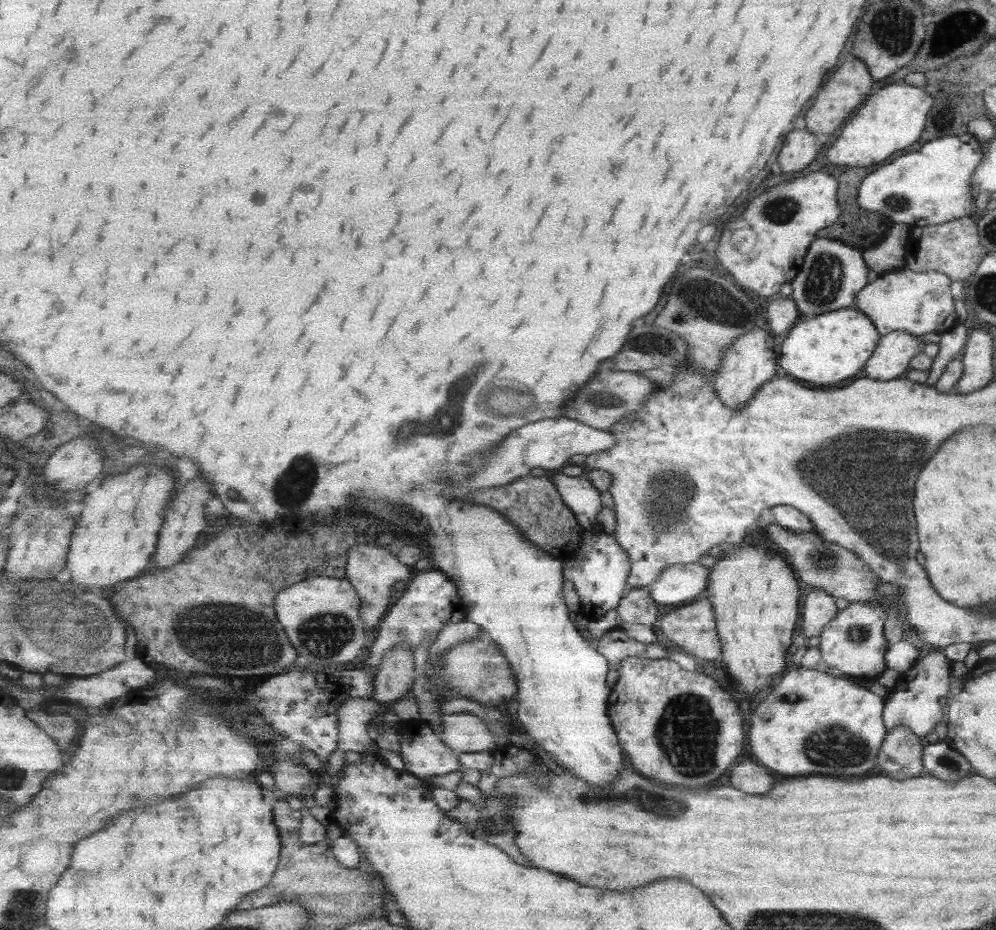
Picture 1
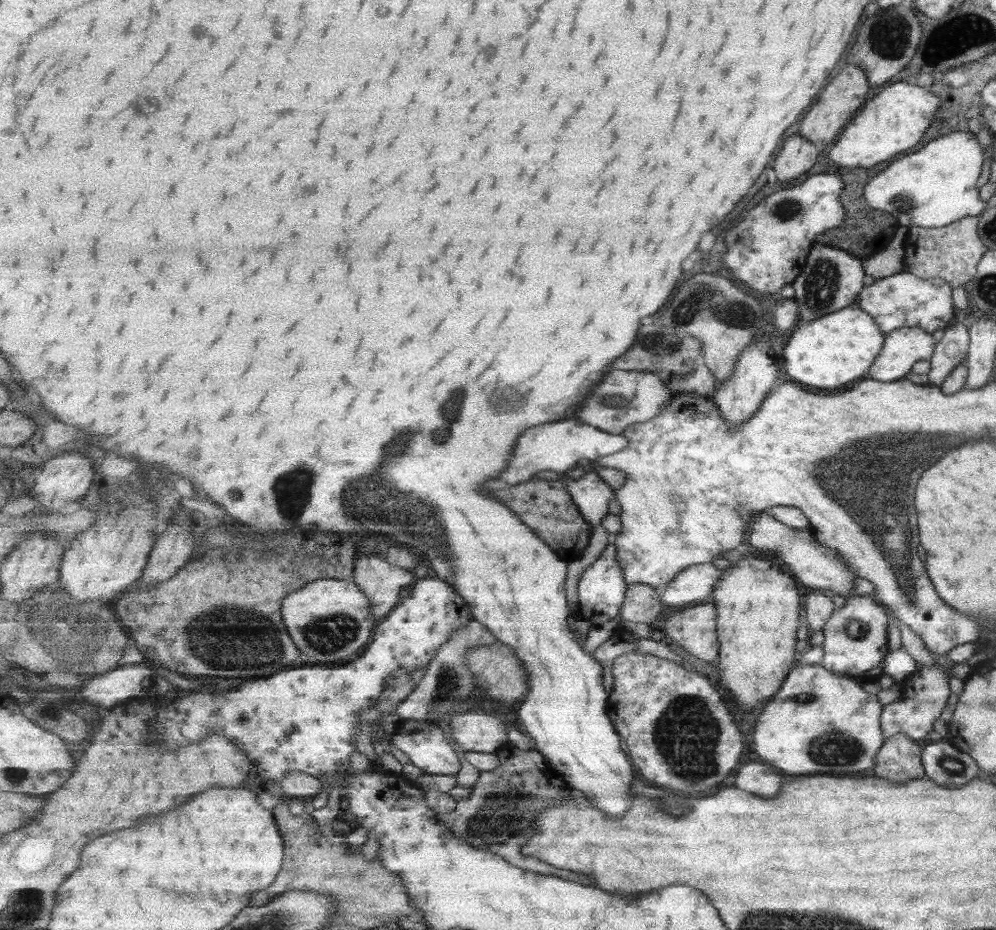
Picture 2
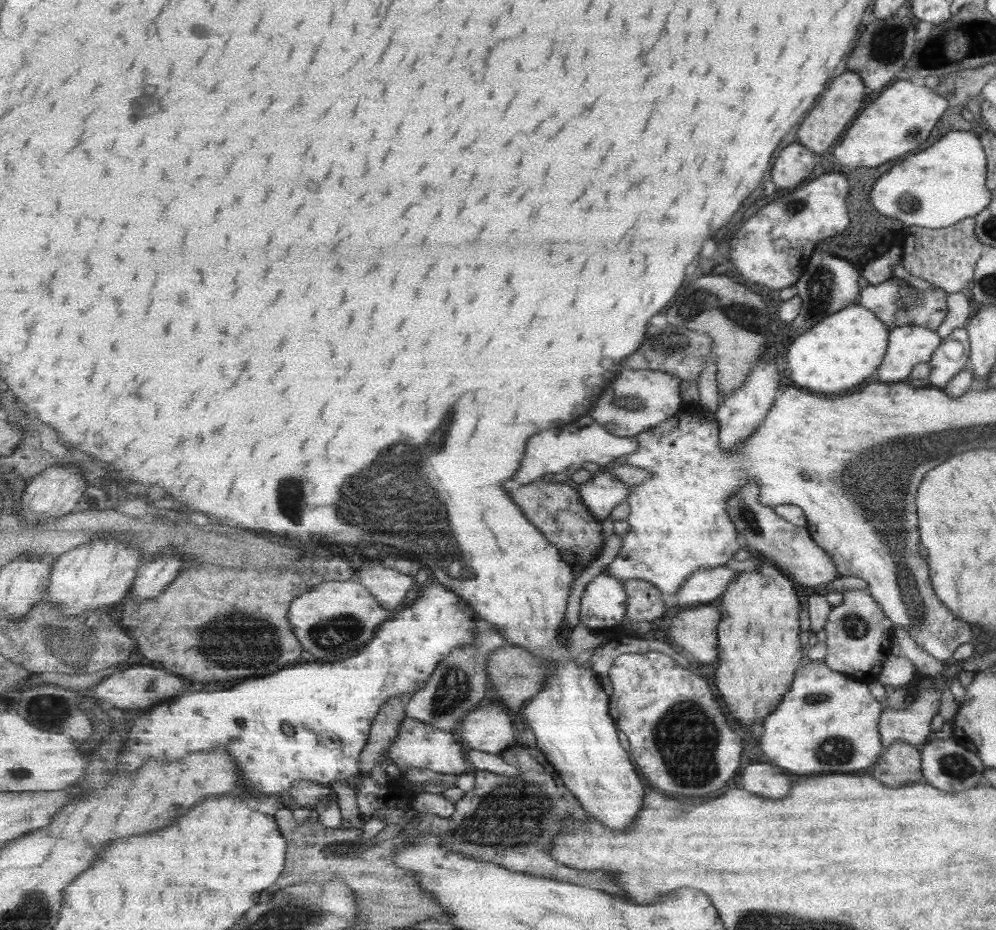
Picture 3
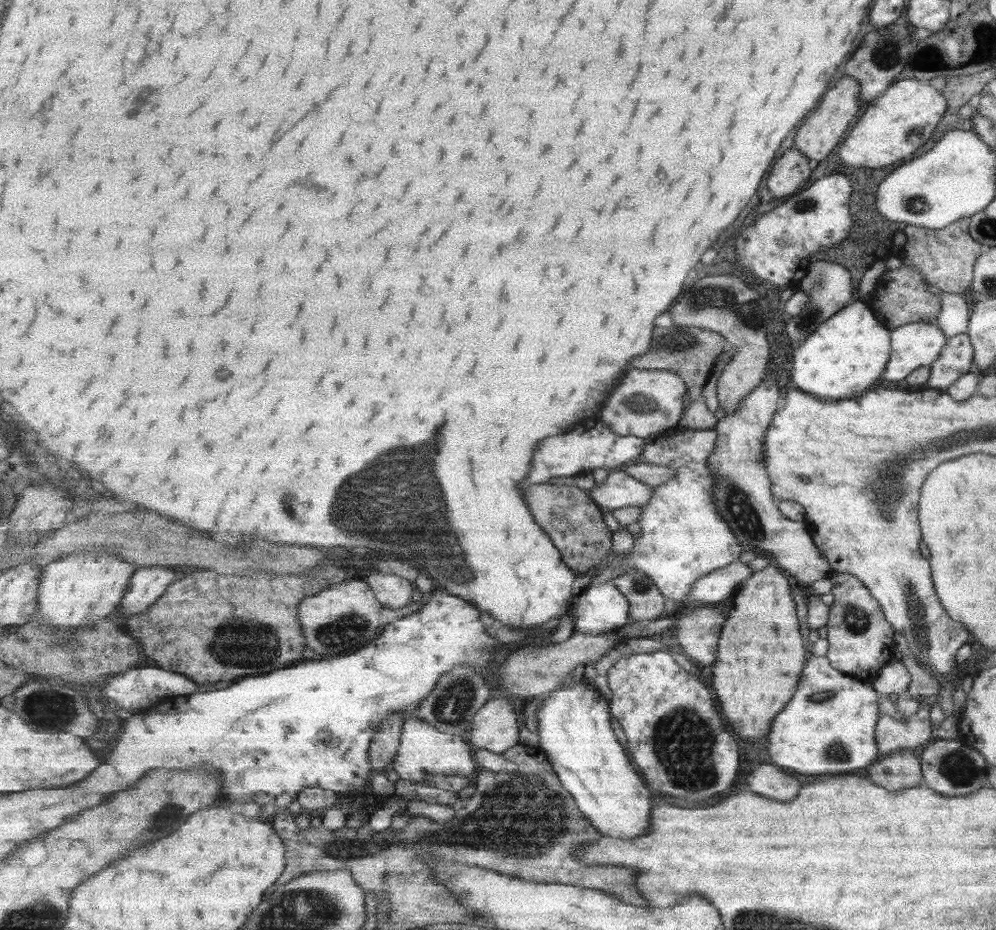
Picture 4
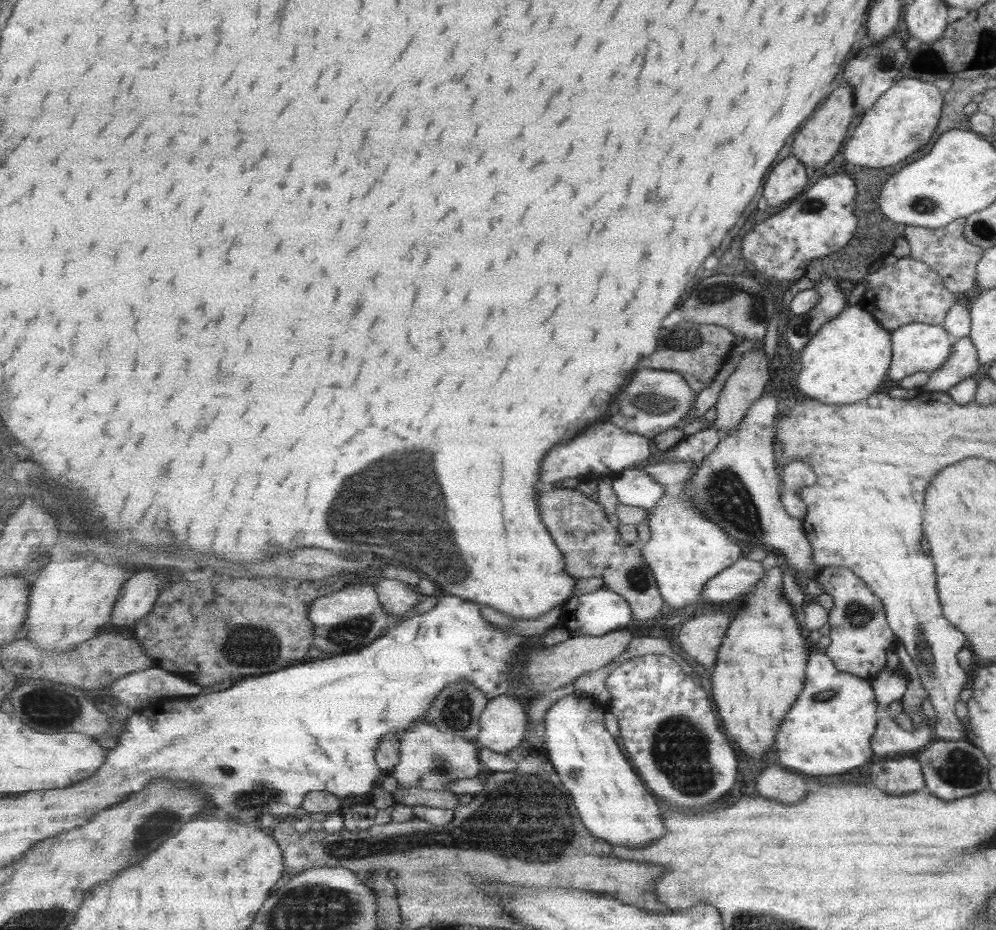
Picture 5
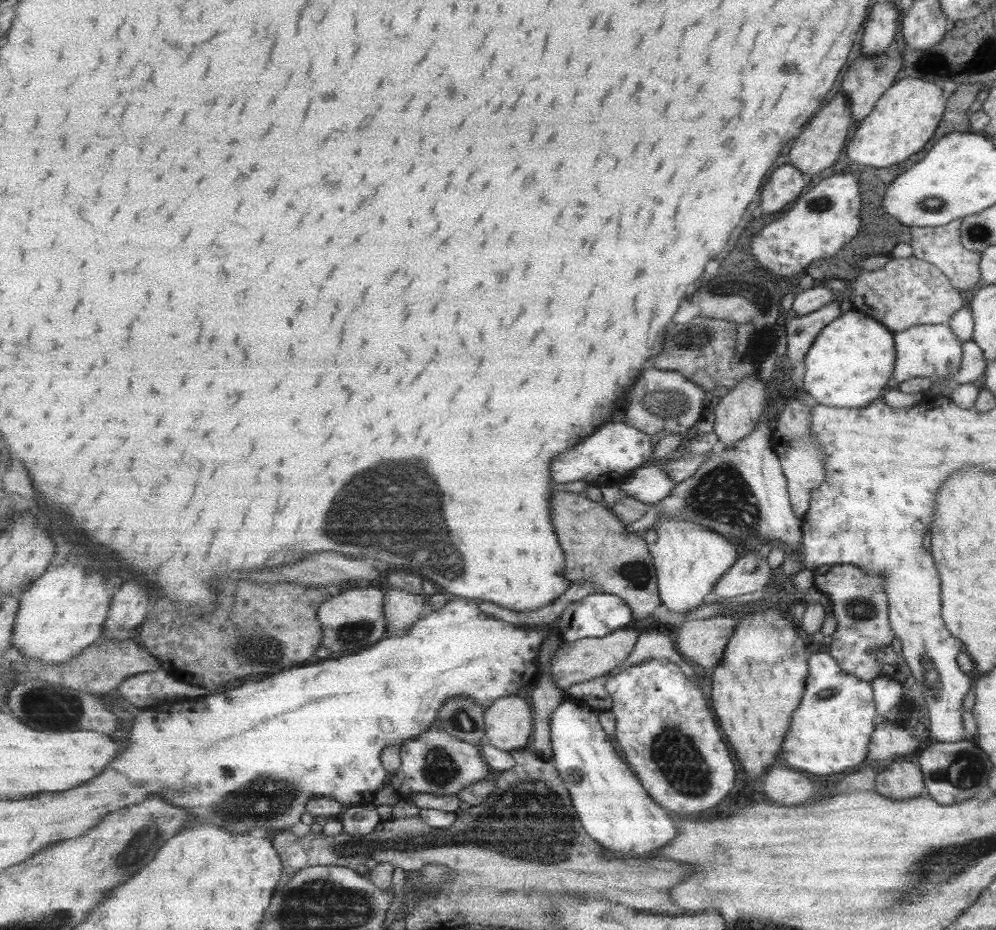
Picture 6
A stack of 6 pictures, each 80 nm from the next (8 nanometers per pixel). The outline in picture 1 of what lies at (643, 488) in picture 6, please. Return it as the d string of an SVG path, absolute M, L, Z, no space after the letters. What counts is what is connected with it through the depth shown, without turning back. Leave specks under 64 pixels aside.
M587 470L578 476L552 472L551 480L557 485L565 504L568 504L583 528L597 527L600 512L604 509L602 492L593 484Z

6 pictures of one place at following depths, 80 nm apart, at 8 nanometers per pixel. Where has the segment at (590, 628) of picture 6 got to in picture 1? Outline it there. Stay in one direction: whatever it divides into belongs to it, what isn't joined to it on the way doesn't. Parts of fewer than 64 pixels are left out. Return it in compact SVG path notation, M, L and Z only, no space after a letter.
M599 527L599 529L584 528L584 539L571 560L564 560L564 577L567 581L574 584L575 595L580 597L580 604L582 605L581 612L586 618L595 619L601 618L610 610L617 609L620 605L621 599L627 593L629 588L628 578L632 574L632 561L629 553L617 542L616 536L613 533L607 533Z

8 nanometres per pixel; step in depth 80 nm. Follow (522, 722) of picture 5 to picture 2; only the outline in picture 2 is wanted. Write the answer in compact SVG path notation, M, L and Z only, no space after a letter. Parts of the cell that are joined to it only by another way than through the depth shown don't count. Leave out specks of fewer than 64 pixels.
M481 711L457 712L452 716L449 725L446 726L448 734L466 752L499 751L508 744L507 728L505 722L494 713Z

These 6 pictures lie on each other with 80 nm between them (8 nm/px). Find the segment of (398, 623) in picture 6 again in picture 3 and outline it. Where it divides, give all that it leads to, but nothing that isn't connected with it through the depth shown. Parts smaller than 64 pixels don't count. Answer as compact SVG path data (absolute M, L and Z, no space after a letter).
M365 559L358 579L388 611L402 608L418 588L413 576L385 567L377 560Z

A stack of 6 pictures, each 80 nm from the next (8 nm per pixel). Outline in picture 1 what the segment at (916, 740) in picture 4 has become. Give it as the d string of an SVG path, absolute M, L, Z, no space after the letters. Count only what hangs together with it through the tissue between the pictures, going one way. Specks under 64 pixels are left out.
M929 648L925 656L919 655L911 667L897 676L892 693L884 699L882 723L886 733L898 724L904 724L915 736L921 738L933 732L934 726L945 713L945 701L949 697L948 684L951 661L941 650Z

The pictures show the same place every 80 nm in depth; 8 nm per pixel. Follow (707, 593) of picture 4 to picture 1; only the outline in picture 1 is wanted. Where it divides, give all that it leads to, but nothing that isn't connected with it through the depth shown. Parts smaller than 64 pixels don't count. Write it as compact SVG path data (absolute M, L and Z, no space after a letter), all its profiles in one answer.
M701 563L672 564L649 588L657 604L683 606L706 594L709 573L711 569Z

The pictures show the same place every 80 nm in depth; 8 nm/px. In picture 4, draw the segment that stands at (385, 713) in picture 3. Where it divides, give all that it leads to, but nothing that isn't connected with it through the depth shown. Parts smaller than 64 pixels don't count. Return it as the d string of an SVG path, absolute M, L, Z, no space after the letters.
M394 712L383 721L383 726L373 737L369 747L370 762L375 770L387 769L393 764L400 747L405 721L411 716L411 712L409 714Z

